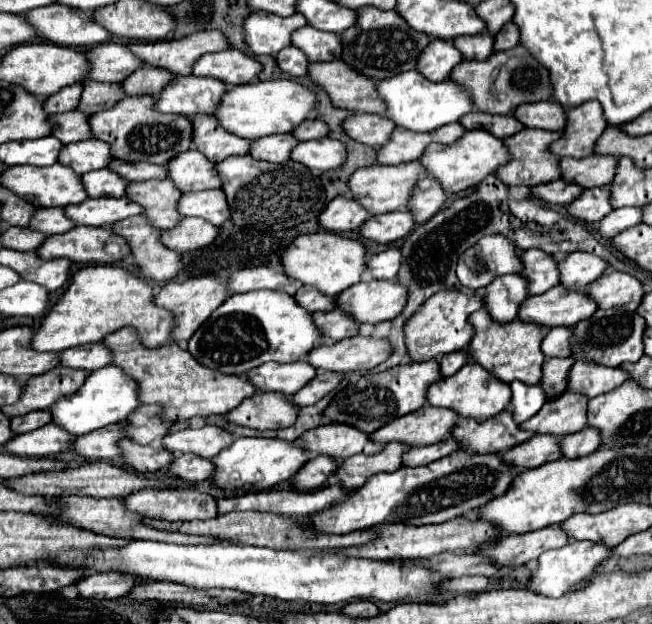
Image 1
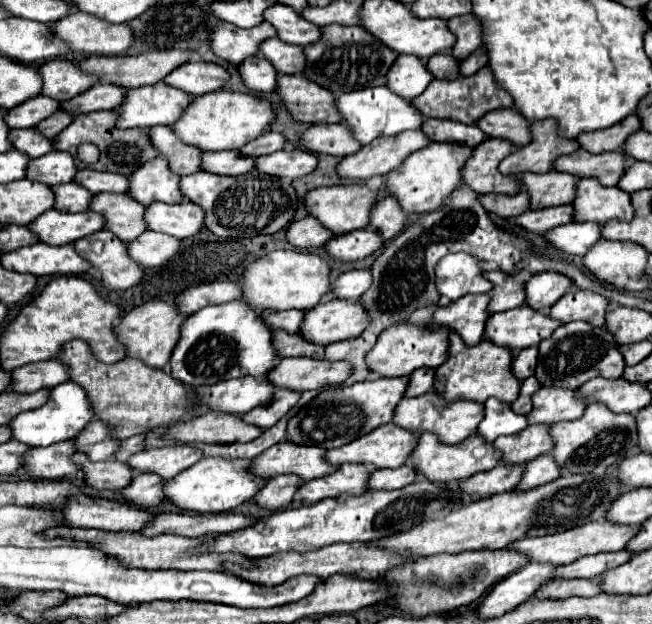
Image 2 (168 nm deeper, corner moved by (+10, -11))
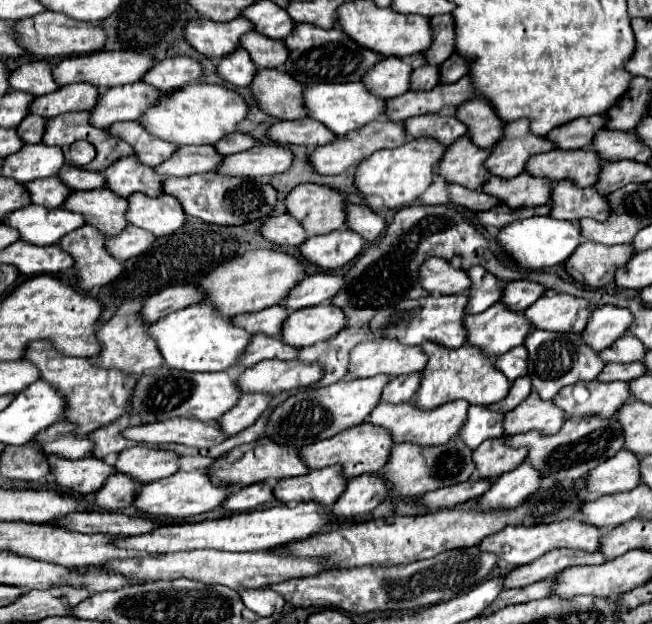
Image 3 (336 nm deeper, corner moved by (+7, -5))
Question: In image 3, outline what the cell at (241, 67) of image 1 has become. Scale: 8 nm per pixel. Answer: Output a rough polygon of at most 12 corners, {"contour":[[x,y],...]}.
{"contour":[[188,56],[164,58],[142,82],[174,92],[202,76]]}

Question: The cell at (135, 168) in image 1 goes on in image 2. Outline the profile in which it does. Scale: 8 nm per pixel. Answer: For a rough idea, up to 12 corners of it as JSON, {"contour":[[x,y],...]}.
{"contour":[[79,170],[75,182],[99,192],[127,192],[129,178]]}

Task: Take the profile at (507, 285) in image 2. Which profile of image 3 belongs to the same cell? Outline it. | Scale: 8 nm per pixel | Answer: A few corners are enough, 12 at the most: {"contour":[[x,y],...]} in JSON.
{"contour":[[482,266],[466,270],[468,314],[478,314],[502,296],[502,282]]}

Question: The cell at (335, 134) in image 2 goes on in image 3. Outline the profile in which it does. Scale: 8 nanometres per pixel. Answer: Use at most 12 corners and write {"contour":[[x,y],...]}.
{"contour":[[310,118],[274,122],[274,144],[322,146],[334,134]]}

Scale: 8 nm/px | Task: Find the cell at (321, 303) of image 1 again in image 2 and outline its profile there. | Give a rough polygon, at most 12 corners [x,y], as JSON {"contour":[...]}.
{"contour":[[273,310],[261,312],[263,320],[273,328],[299,332],[305,312]]}

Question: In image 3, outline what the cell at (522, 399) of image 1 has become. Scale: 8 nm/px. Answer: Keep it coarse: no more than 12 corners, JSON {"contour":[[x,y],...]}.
{"contour":[[470,406],[458,438],[478,448],[500,438],[504,414]]}

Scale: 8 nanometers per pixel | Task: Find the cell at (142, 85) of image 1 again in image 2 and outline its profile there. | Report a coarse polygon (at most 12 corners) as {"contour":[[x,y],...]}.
{"contour":[[95,84],[61,102],[73,114],[115,110],[127,88]]}

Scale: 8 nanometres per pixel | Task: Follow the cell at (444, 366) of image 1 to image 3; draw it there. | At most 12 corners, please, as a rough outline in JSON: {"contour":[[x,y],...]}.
{"contour":[[420,374],[392,378],[382,390],[386,404],[410,402]]}

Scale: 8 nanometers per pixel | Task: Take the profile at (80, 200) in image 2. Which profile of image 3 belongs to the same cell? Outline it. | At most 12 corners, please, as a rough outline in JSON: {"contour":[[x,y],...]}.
{"contour":[[56,176],[28,182],[30,202],[60,208],[70,194]]}

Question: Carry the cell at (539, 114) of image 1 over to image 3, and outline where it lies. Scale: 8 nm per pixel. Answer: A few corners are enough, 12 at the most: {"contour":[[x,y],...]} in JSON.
{"contour":[[482,98],[456,108],[472,144],[490,150],[504,122]]}

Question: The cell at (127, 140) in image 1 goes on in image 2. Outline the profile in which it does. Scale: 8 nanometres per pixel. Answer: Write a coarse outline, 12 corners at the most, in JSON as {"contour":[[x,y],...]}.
{"contour":[[117,110],[77,114],[55,138],[77,156],[95,144],[87,168],[131,176],[161,154],[139,128],[117,130]]}

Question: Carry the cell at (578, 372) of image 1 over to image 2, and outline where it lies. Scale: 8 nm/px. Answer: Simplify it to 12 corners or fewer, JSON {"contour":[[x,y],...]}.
{"contour":[[569,388],[533,394],[529,424],[577,420],[587,400]]}

